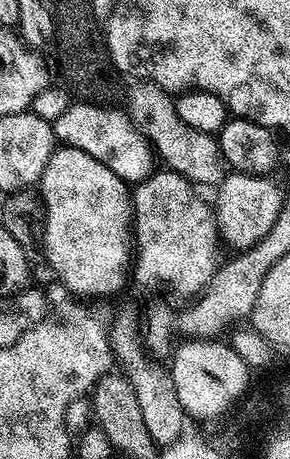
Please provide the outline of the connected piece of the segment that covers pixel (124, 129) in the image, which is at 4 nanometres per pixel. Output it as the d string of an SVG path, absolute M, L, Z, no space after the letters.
M72 103L65 111L65 115L61 115L61 119L57 119L53 123L55 140L60 146L85 151L85 155L93 155L93 159L97 159L97 163L105 163L105 167L109 167L109 171L113 171L113 175L117 175L125 182L138 183L144 181L144 179L151 176L156 168L157 158L151 145L144 139L143 132L132 123L131 118L127 116L122 108L115 108L119 107Z

